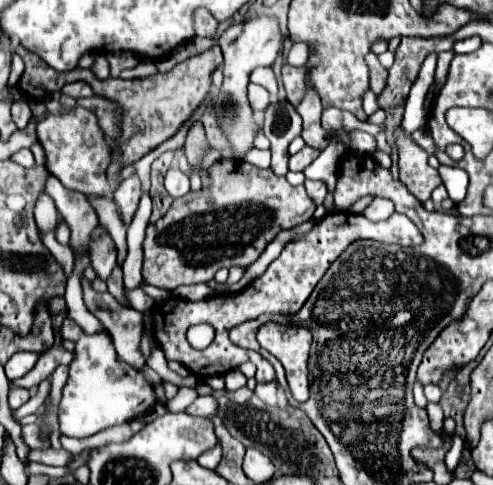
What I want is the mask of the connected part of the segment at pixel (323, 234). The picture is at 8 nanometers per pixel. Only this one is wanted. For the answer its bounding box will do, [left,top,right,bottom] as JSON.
[153,211,423,383]

